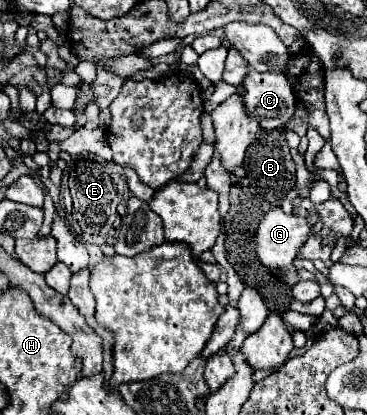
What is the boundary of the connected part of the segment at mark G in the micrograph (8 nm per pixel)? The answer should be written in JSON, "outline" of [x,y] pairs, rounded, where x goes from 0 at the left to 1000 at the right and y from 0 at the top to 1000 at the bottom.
{"outline":[[[741,492],[741,501],[703,540],[687,578],[703,627],[730,646],[790,641],[807,622],[812,593],[823,593],[839,559],[845,540],[834,535],[834,525],[779,516],[763,496]]]}

